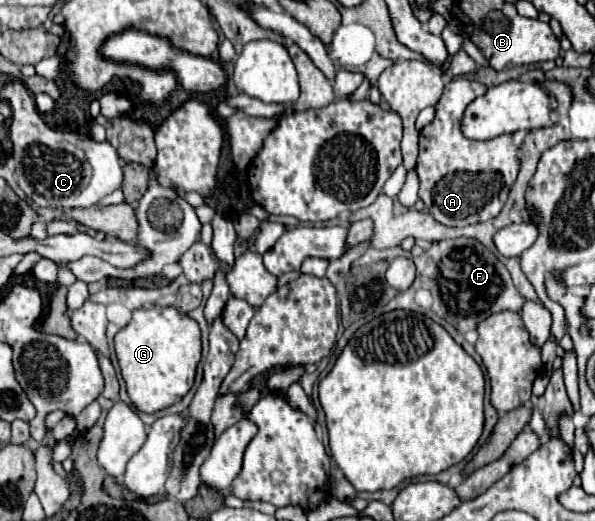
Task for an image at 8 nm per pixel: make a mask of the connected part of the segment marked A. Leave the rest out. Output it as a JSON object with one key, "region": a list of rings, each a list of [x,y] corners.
{"region":[[[457,78],[447,82],[435,106],[435,120],[419,134],[419,158],[415,166],[421,180],[419,198],[425,202],[431,216],[445,226],[469,226],[495,218],[519,172],[519,150],[513,146],[511,134],[477,142],[467,140],[461,132],[465,106],[485,92],[487,86],[475,80]]]}

